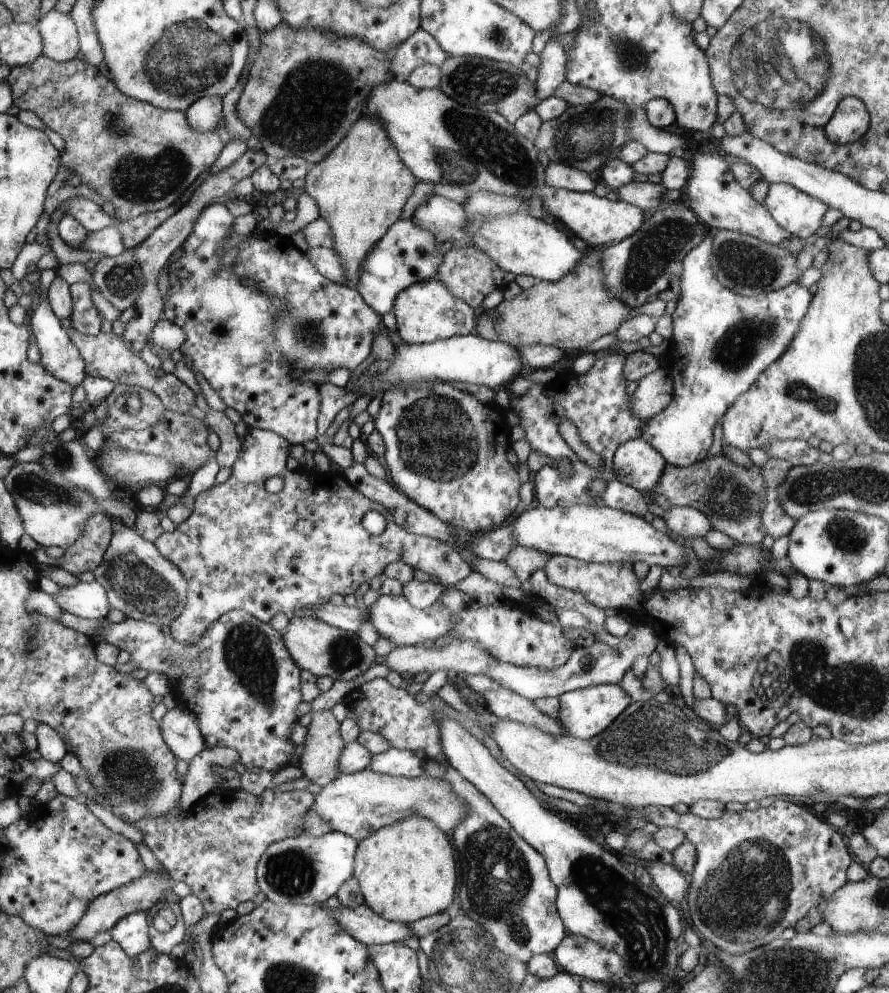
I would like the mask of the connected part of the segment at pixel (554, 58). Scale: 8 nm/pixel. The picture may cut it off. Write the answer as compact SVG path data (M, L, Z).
M542 52L539 55L541 66L535 88L540 102L553 96L554 90L566 80L566 56L564 52Z

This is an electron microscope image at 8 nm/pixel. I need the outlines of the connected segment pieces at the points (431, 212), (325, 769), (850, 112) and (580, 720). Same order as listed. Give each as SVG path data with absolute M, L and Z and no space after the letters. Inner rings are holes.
M439 195L416 206L413 218L420 226L432 231L440 240L440 245L447 239L459 237L471 219L460 204Z
M332 709L314 712L312 722L307 727L306 742L299 747L296 763L310 783L324 787L341 774L338 758L345 743L339 727Z
M844 98L836 108L833 117L825 125L825 136L834 144L854 144L870 127L870 114L864 102L858 98Z
M603 683L579 690L564 692L558 696L560 710L556 714L560 726L570 737L589 740L600 734L620 717L620 714L632 704L632 698L624 692L619 684Z

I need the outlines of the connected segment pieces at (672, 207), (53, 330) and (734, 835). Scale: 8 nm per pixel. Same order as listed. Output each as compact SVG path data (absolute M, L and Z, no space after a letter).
M684 199L663 206L647 215L636 234L613 243L601 252L604 284L616 298L624 300L628 308L657 300L676 302L680 298L680 274L684 256L711 233L690 210Z
M48 298L45 301L40 301L40 304L34 309L34 313L30 318L30 328L36 340L36 346L40 351L40 364L58 380L68 382L70 386L80 386L86 378L84 360L78 351L78 348L72 343L67 330L64 330L60 324L60 320L54 315L51 310Z
M776 799L770 806L760 807L753 812L746 809L738 814L733 811L726 811L721 818L716 819L702 819L691 813L678 814L678 812L674 812L671 807L664 806L648 806L648 808L634 808L634 806L631 806L628 807L628 810L632 810L632 812L630 812L632 816L634 816L634 814L636 814L636 818L642 816L642 818L648 820L648 823L654 823L659 828L673 827L676 828L676 830L680 830L680 832L684 832L684 834L686 834L686 840L693 843L693 846L696 848L696 858L694 870L688 876L690 880L690 890L688 890L688 896L686 898L686 906L688 906L688 912L690 912L690 922L692 922L692 926L694 926L706 940L710 940L710 942L716 946L716 949L720 948L720 950L724 950L724 952L728 952L728 954L744 954L744 952L764 947L766 944L772 942L774 938L779 938L778 934L782 934L787 928L794 927L796 922L805 918L816 904L820 904L820 902L826 900L832 892L836 892L836 890L844 886L848 881L848 868L854 861L851 853L848 851L848 846L846 846L844 840L842 840L842 836L838 834L838 830L835 827L817 818L812 808L796 806L796 804L788 802L788 800Z

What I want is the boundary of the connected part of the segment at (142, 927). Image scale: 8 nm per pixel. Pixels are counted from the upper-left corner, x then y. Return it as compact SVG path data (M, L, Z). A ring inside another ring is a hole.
M136 912L125 917L110 930L110 936L128 954L138 956L144 953L144 950L152 948L150 927L149 913Z

